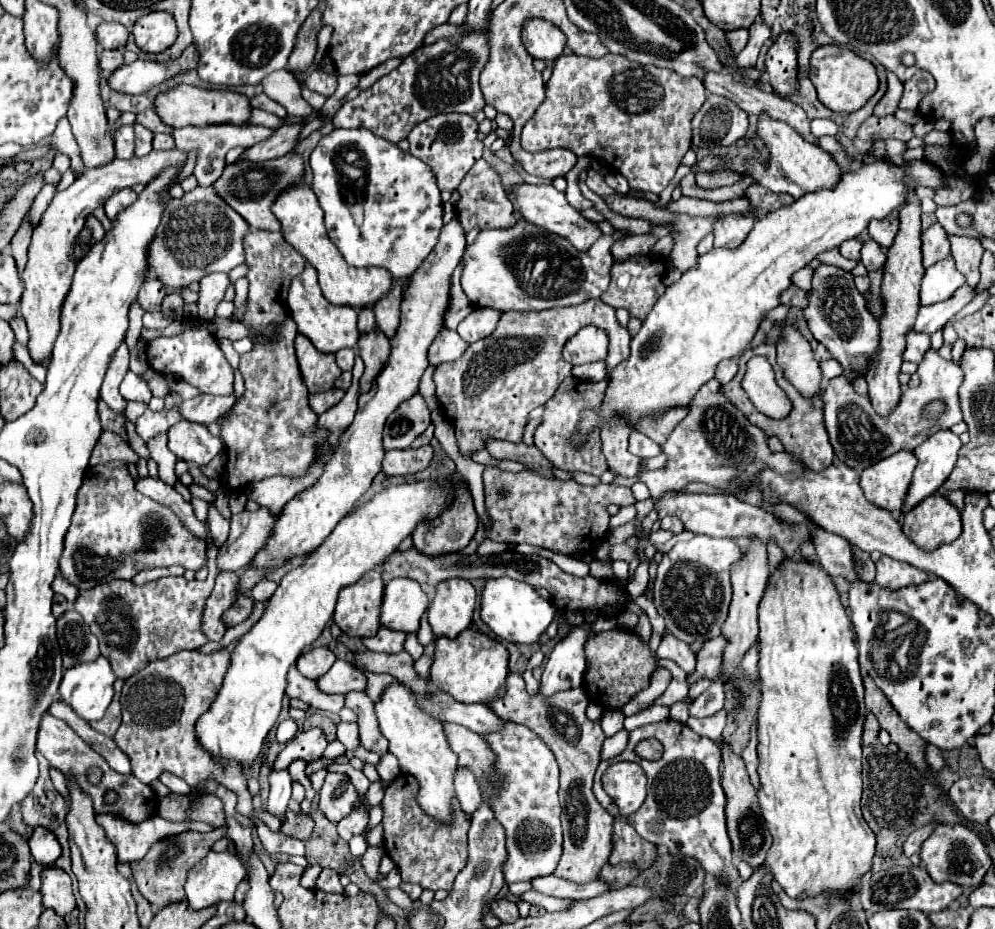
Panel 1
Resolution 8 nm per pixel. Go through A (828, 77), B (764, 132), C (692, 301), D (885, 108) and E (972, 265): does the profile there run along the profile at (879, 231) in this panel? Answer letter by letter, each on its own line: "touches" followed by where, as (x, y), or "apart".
A: apart
B: apart
C: touches (879, 219)
D: apart
E: apart

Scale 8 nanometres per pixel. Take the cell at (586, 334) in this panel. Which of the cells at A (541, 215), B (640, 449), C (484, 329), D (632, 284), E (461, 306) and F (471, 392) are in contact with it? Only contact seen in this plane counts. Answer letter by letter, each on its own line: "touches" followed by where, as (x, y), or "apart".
A: apart
B: apart
C: apart
D: apart
E: apart
F: touches (577, 332)

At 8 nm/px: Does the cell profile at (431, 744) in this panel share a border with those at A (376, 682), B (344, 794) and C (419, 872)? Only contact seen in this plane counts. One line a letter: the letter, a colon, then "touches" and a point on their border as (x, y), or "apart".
A: touches (384, 688)
B: apart
C: touches (424, 811)

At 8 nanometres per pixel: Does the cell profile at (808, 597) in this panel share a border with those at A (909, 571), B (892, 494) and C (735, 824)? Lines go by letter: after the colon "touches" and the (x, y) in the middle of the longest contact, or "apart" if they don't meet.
A: apart
B: apart
C: touches (766, 825)

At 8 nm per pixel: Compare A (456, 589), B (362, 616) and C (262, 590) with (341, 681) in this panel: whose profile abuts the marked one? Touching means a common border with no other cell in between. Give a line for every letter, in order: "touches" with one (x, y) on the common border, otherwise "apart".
A: apart
B: apart
C: apart

